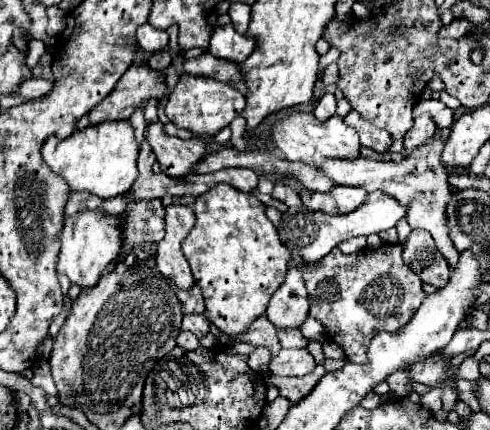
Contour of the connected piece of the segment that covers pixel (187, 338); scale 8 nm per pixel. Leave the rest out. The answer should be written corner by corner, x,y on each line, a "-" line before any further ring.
181,332
177,336
177,346
183,348
183,350
197,350
199,348
199,340
193,338
193,334
189,334
189,332

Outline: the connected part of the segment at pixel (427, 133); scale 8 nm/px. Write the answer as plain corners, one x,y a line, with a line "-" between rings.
427,114
417,116
413,128
405,134
405,142
403,142
403,144
405,144
405,150
411,152
411,150
415,150
417,146
425,144
429,138
433,138
435,130
437,130
437,126
435,126
435,122
433,122

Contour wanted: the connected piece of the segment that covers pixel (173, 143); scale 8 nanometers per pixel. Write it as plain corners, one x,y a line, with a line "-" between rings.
161,122
147,126
147,140
157,156
157,162
161,164
161,170
171,178
185,178
195,174
193,166
207,156
205,140
181,140
175,136
167,136

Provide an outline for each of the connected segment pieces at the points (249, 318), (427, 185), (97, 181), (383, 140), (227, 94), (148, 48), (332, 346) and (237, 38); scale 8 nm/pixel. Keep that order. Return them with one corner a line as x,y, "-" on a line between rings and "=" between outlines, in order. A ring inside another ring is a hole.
221,184
209,194
201,194
193,210
197,222
183,242
183,254
203,292
207,320
229,336
243,334
251,322
265,314
277,286
285,282
291,254
281,244
277,228
265,216
265,204
255,194
=
447,138
433,140
431,144
425,144
425,146
417,148
413,154
405,156
399,164
391,162
391,160
369,160
369,158
329,160
329,162
325,162
325,166
321,170
341,186
357,186
357,188
365,188
367,192
383,190
383,192
399,198
399,202
405,202
409,206
409,212
405,216
409,226
431,232
431,236
437,244
437,250
447,258
449,266
455,268
459,254
449,238
449,226
447,226
447,214
445,214
451,188
449,188
449,184
445,184
445,170
439,160
445,142
447,142
=
103,120
97,126
73,130
65,140
55,134
49,136
41,148
43,160
49,168
69,182
73,192
89,192
99,198
113,198
125,194
137,178
137,154
139,144
135,140
135,128
129,120
=
351,110
351,112
345,116
345,124
347,124
347,126
353,126
353,128
359,132
363,146
373,148
373,150
379,152
379,154
389,152
389,146
391,146
389,132
385,132
385,130
381,130
381,128
375,128
375,126
369,124
367,120
363,120
363,118
359,116
359,112
=
181,74
181,80
177,82
175,90
169,94
169,100
165,104
167,118
177,126
189,130
193,136
215,136
219,130
229,126
235,116
239,116
245,108
245,96
231,88
225,82
213,80
213,78
201,78
191,74
=
141,24
137,28
137,42
139,42
139,48
143,48
145,52
157,52
157,50
163,50
169,42
169,36
165,30
159,30
159,28
153,28
151,24
=
327,340
322,344
322,349
324,352
324,355
326,358
329,359
343,359
344,358
344,352
338,344
331,340
=
227,24
227,26
217,26
213,30
207,52
213,54
215,58
241,64
241,62
245,62
245,58
249,58
253,48
255,48
253,38
237,34
235,28
231,24

